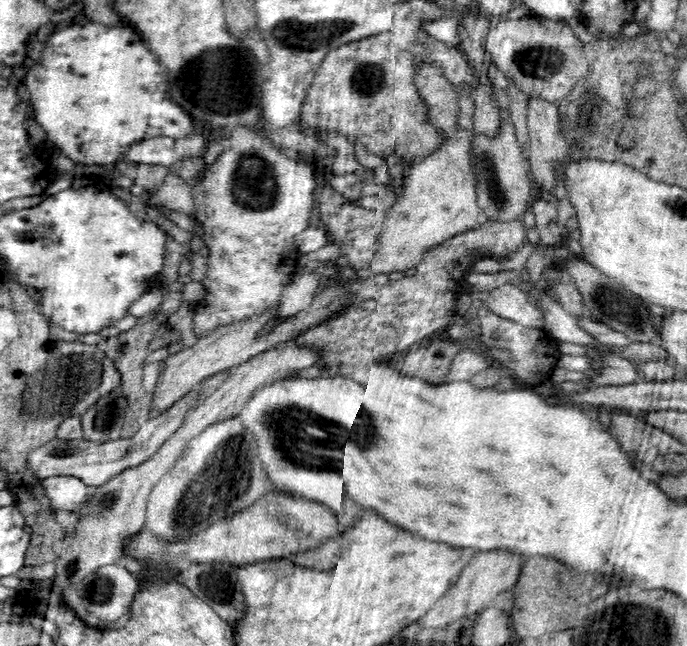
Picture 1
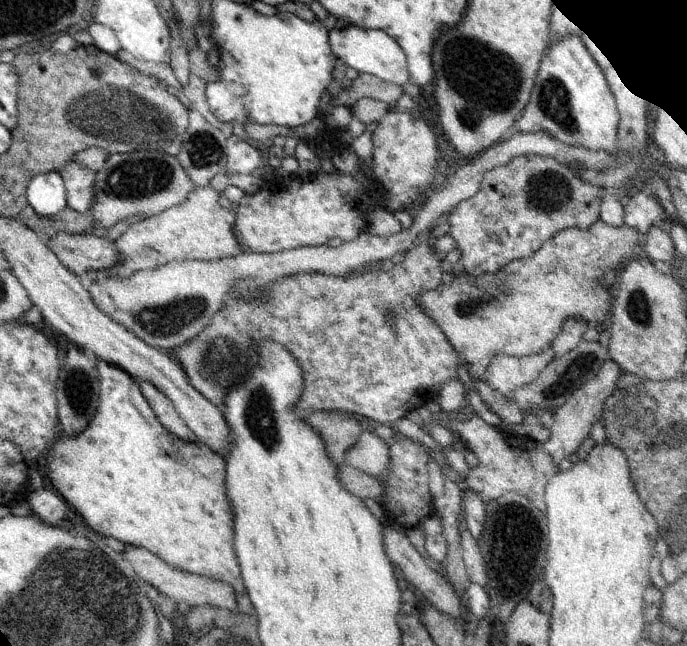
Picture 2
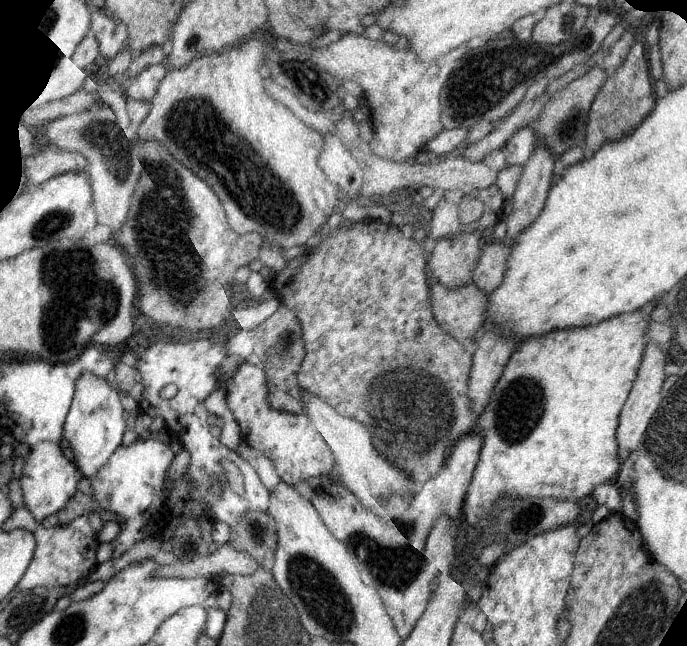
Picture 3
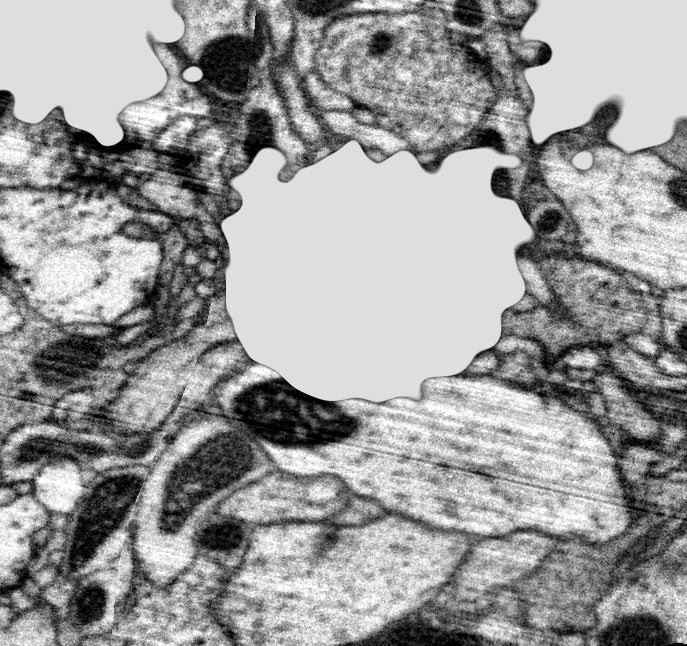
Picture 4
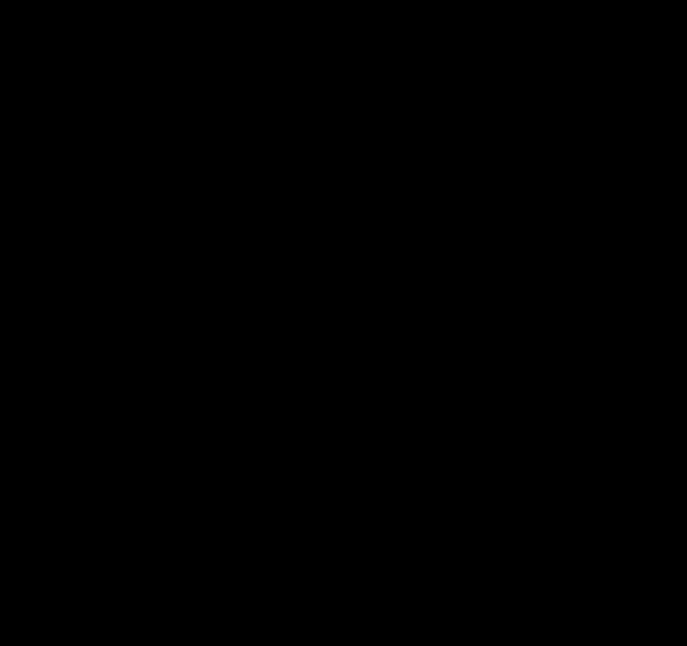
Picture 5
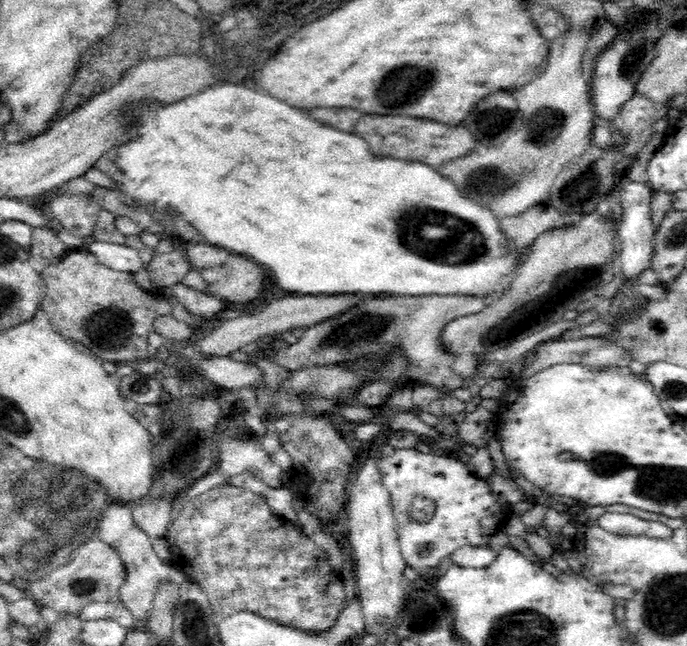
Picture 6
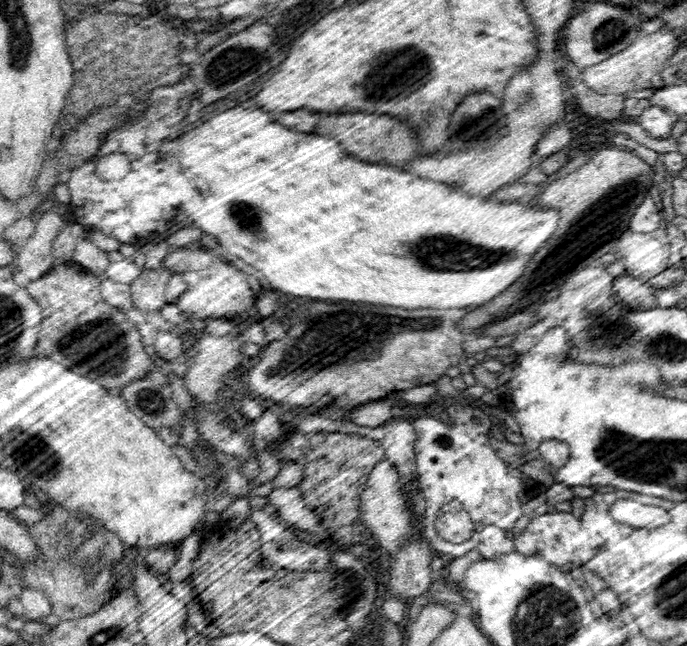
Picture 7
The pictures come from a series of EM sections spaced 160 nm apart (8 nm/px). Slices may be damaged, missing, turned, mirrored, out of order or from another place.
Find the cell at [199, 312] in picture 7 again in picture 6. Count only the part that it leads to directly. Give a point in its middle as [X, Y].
[238, 279]

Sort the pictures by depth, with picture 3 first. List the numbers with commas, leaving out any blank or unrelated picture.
3, 2, 1, 4, 6, 7

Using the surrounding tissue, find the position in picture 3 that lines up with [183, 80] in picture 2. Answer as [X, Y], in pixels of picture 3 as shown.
[205, 572]

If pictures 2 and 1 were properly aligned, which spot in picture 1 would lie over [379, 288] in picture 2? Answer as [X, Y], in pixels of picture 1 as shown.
[349, 284]

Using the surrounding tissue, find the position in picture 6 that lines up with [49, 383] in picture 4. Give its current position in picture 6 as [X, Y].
[638, 308]

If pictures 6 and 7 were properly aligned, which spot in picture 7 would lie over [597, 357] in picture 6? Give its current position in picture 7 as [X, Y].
[608, 314]

